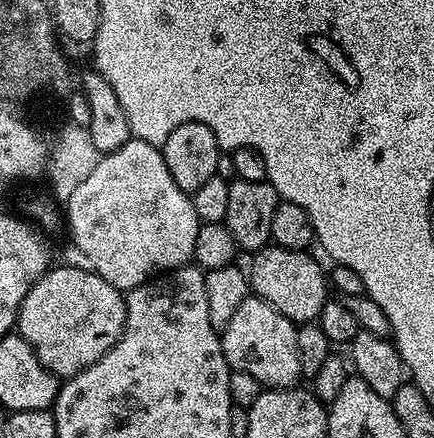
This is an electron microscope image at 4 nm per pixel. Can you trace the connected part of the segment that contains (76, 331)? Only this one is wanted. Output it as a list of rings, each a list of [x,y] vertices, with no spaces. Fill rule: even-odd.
[[[51,267],[28,290],[18,305],[17,335],[32,346],[36,358],[59,378],[80,374],[92,366],[122,337],[126,325],[126,301],[114,288],[89,267]]]

